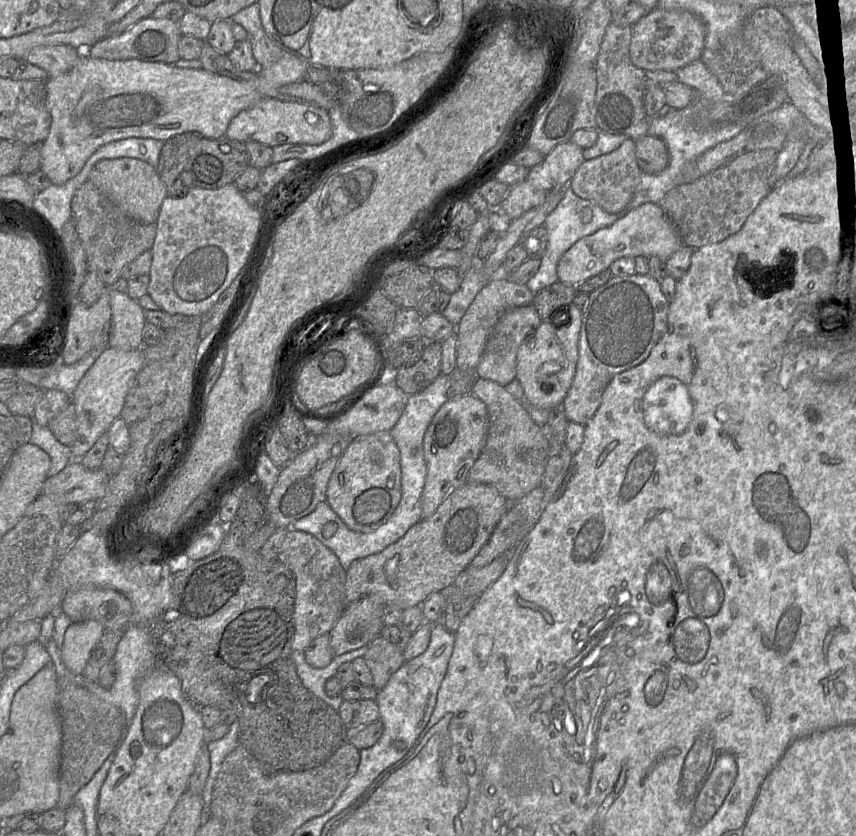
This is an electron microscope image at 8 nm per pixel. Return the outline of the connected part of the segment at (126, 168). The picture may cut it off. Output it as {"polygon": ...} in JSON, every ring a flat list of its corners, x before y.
{"polygon":[[135,158,102,159,92,168,88,180,126,216,142,224,156,223,161,204,168,196,166,186,157,169]]}

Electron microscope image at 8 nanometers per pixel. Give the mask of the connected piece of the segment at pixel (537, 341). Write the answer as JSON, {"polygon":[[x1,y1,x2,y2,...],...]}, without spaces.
{"polygon":[[571,302,562,312,552,315,551,321,542,321,539,327,523,341,517,352,516,380,523,388,525,397,534,406,551,410,553,407,562,405,562,402,573,381,578,361,578,341,582,324,582,310]]}

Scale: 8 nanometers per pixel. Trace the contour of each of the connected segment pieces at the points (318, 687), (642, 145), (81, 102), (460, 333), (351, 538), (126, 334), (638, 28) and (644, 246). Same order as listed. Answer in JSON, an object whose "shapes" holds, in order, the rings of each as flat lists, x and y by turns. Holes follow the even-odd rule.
{"shapes":[[[368,645,334,656,330,664,324,668,314,668,309,665,305,659,304,651,292,650,292,659,295,663,297,673,302,684,318,698,339,712,343,699,340,696,331,697,325,691,325,684,329,678,336,676,338,668,348,662,352,662,356,658,366,654]],[[649,135,635,141,635,154,640,169,647,174,660,173,669,162,666,144,661,139]],[[87,48,81,49,81,56,77,64,70,71,60,76,48,77,46,79,46,106,48,112,51,115,51,125,47,138,42,142,40,169,48,176,52,184,56,185,64,184,69,179,76,176,81,171,86,161,98,148,112,141,117,141,130,137,140,137,153,138,164,142,169,138,184,132,199,132,207,138,220,138,222,136,225,136,230,121,242,110,251,107,263,98,271,98,270,93,276,88,279,88,286,84,291,84,304,80,308,69,308,64,306,62,302,61,296,56,286,54,278,62,267,68,258,67,255,70,255,76,253,78,245,81,237,81,226,76,221,76,209,72,204,68,180,68,177,67,175,64,167,64,163,62,147,62,139,59,106,60,93,58,85,53,86,49]],[[491,279,479,291,456,327,457,358,456,367,459,370,475,371,485,349,489,335,506,311,530,305,535,294,526,284,517,284,508,279]],[[440,374,428,387,409,396,400,419,390,430,400,452,401,500,383,525,370,533,353,531,347,527,325,500,319,503,311,513,295,521,291,527,315,536,335,553,345,570,349,568,354,560,378,553,400,539,414,524,422,519,421,496,427,475,423,439,434,415,448,400,447,391,449,386,450,376],[327,522,337,524,337,531,331,537,323,536,323,526]],[[110,288,111,328,108,346,122,350,143,348,144,309,128,293]],[[656,7,632,27,629,56,631,63,648,71,674,72,699,61,705,47,705,26,686,10,667,10]],[[645,203,632,209,612,225,599,229,572,245,559,259,558,281,577,286,607,270,613,261,622,257,643,256,648,259,655,256,665,262,683,246,677,230,663,209,658,204]]]}

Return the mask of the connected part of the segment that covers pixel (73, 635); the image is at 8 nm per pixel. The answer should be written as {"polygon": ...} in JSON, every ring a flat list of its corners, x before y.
{"polygon":[[95,620,72,623,65,632,61,648,63,663,74,675,83,674,91,653,104,633,104,626]]}

